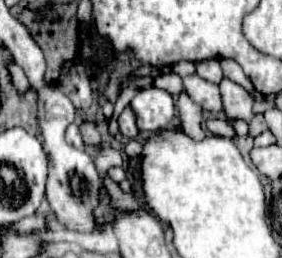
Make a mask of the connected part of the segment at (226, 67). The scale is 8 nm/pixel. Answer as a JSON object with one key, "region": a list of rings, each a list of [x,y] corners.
{"region":[[[221,59],[221,67],[223,67],[223,75],[235,83],[239,83],[241,87],[245,87],[247,91],[253,91],[253,85],[249,81],[249,77],[243,73],[241,65],[235,63],[233,59]]]}

